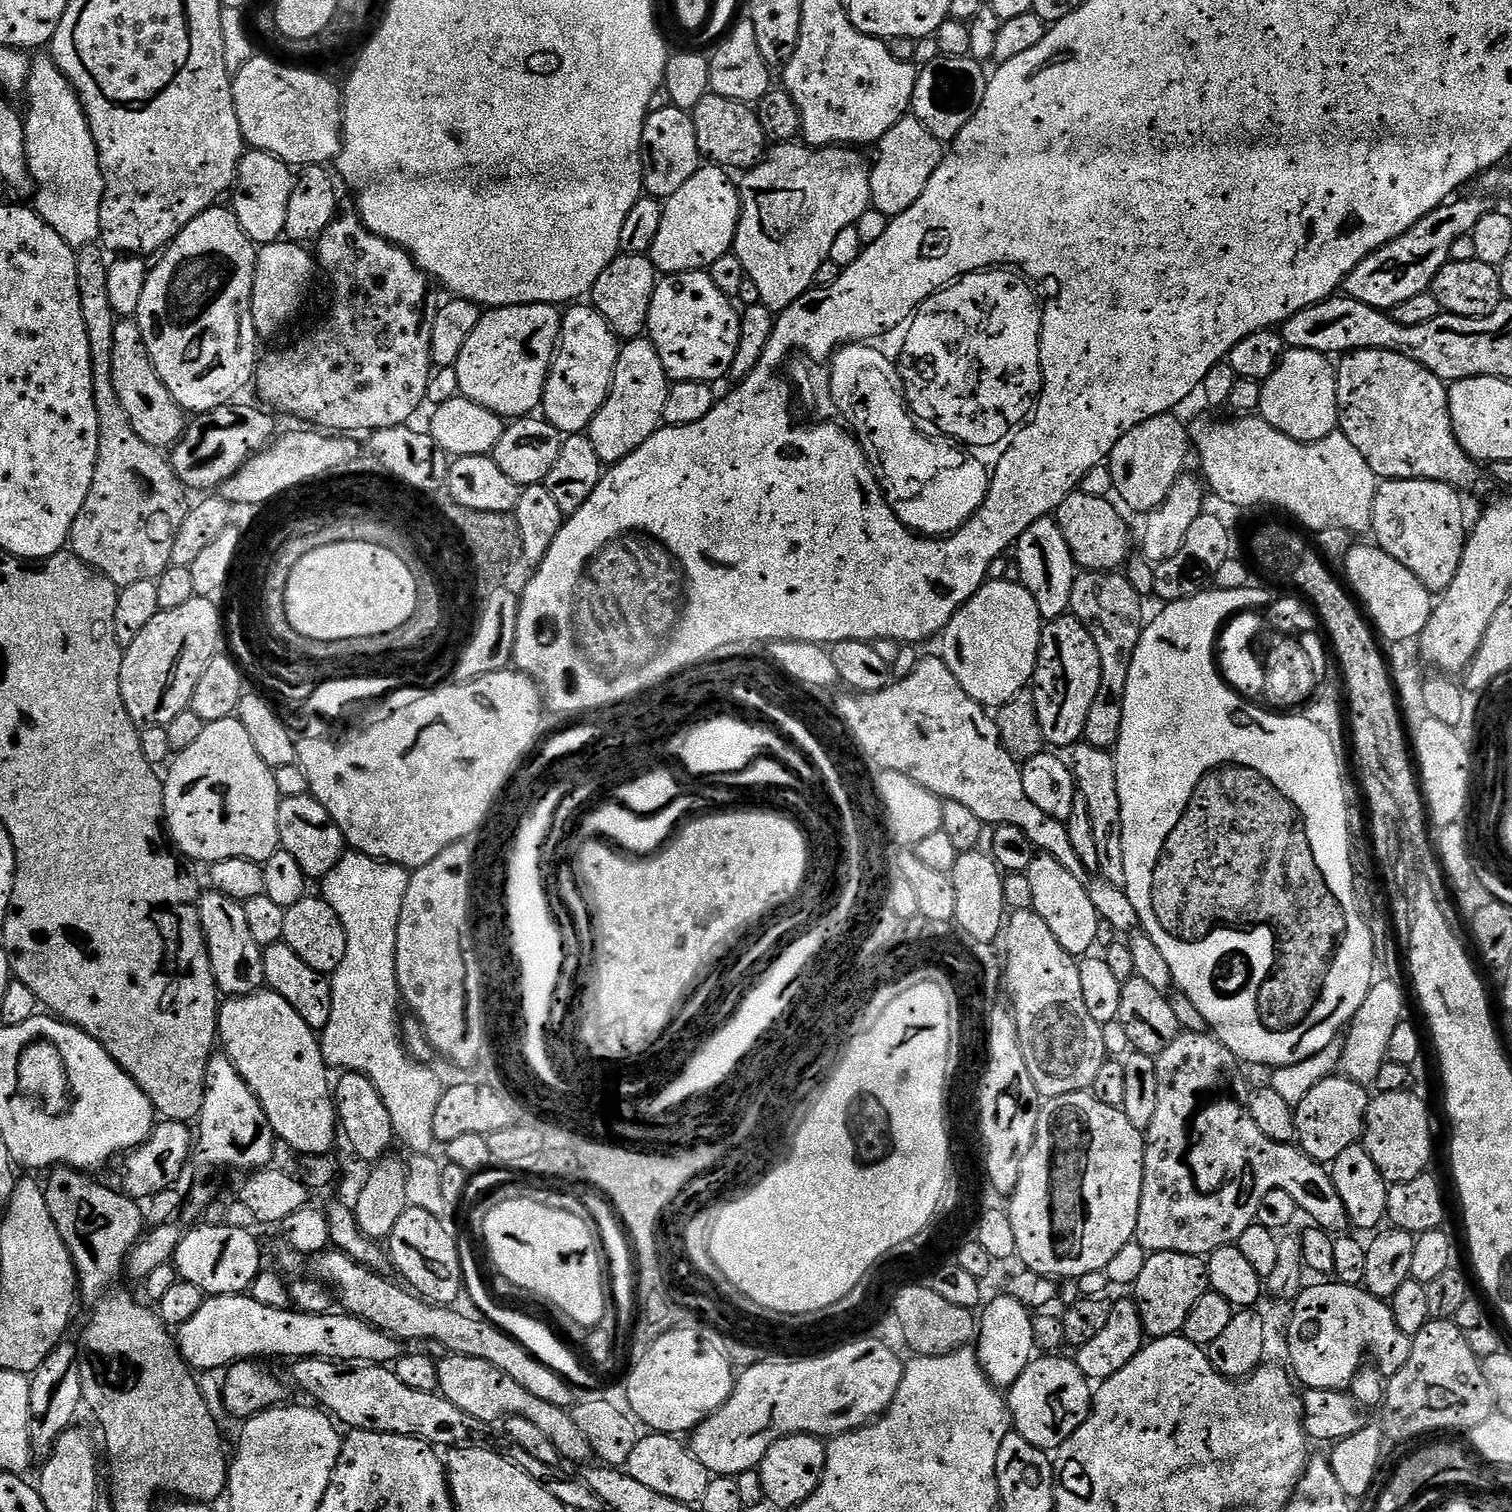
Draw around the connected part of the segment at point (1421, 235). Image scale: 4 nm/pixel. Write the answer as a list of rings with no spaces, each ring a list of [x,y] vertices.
[[[1475,195],[1449,199],[1426,214],[1426,218],[1422,218],[1410,230],[1406,230],[1406,234],[1394,238],[1358,262],[1358,266],[1354,266],[1351,274],[1344,279],[1343,295],[1370,307],[1391,310],[1409,298],[1429,291],[1434,282],[1434,274],[1438,274],[1438,270],[1442,270],[1442,266],[1450,260],[1450,246],[1454,246],[1458,238],[1469,235],[1474,226],[1478,226],[1478,218],[1490,210],[1490,204],[1484,201],[1487,199],[1483,195]]]

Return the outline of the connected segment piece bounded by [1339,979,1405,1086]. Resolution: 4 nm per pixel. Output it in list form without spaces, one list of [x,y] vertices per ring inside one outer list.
[[[1377,979],[1347,1029],[1339,1067],[1343,1075],[1365,1086],[1375,1083],[1378,1070],[1388,1057],[1391,1035],[1404,1018],[1403,1012],[1404,998],[1399,986],[1392,980]]]

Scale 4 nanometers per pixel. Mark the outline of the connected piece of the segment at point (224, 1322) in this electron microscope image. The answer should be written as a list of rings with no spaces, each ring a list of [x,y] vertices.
[[[250,1294],[208,1296],[198,1312],[188,1322],[179,1325],[178,1347],[189,1368],[193,1370],[205,1368],[208,1372],[214,1371],[215,1368],[227,1369],[240,1360],[268,1358],[264,1356],[285,1356],[288,1362],[334,1360],[351,1365],[357,1362],[367,1362],[388,1366],[399,1361],[402,1355],[402,1349],[400,1349],[402,1344],[396,1337],[391,1336],[389,1332],[383,1332],[381,1328],[375,1328],[372,1324],[366,1323],[362,1318],[349,1316],[343,1310],[333,1310],[322,1314],[306,1314],[305,1312],[297,1312],[291,1307],[262,1306],[262,1302],[254,1302],[254,1298]]]

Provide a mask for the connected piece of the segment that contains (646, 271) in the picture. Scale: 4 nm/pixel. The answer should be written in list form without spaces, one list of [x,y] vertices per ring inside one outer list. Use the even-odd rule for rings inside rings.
[[[619,255],[598,274],[598,282],[594,282],[590,293],[590,303],[606,318],[621,341],[627,342],[643,337],[648,326],[650,314],[650,298],[654,298],[658,273],[647,255]]]

